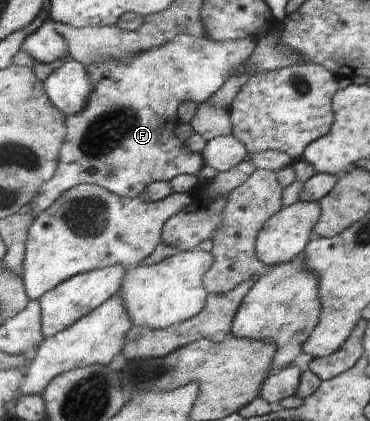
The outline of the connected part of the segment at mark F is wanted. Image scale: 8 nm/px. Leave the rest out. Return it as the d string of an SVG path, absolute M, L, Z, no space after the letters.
M180 34L167 44L142 50L129 59L110 58L86 64L85 70L93 85L88 105L81 112L66 118L67 139L59 154L57 173L41 186L29 209L36 210L38 215L70 189L82 184L94 184L118 196L135 198L140 197L142 191L154 182L168 182L180 175L196 176L206 165L205 159L201 152L191 152L185 146L186 139L179 138L175 133L178 105L184 99L191 99L190 89L212 89L212 93L218 91L229 77L247 63L256 49L257 42L250 38L215 42L205 37Z

